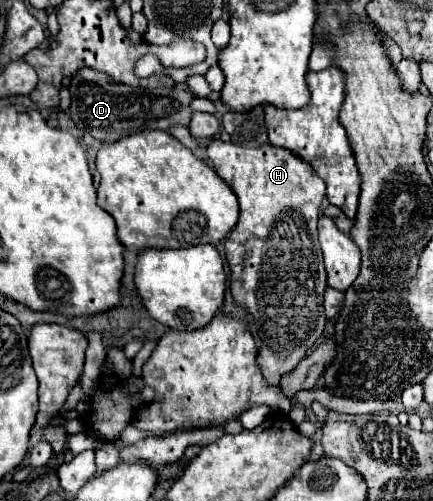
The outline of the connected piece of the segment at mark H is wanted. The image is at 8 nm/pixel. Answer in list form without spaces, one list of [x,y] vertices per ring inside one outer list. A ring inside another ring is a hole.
[[[214,138],[208,144],[206,154],[212,160],[218,176],[232,188],[240,202],[238,224],[224,240],[224,254],[230,268],[230,290],[236,298],[236,304],[244,306],[254,316],[254,332],[260,344],[260,368],[268,384],[278,386],[280,376],[290,372],[308,354],[308,350],[312,350],[326,324],[322,306],[326,290],[326,270],[316,232],[326,186],[322,178],[312,172],[312,166],[306,160],[302,160],[300,156],[296,158],[294,152],[268,142],[258,148],[244,148]]]

